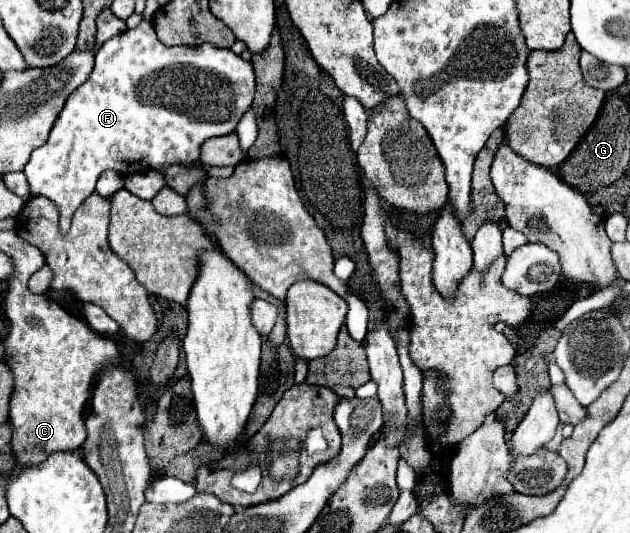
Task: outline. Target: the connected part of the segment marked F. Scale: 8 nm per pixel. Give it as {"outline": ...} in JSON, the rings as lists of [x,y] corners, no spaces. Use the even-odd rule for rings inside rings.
{"outline":[[[144,20],[138,28],[112,36],[98,50],[90,78],[68,96],[50,130],[48,142],[32,152],[30,162],[24,168],[30,192],[46,196],[56,204],[60,212],[60,228],[66,232],[74,210],[94,192],[96,180],[104,170],[116,170],[122,176],[128,176],[170,164],[194,164],[200,160],[200,146],[208,138],[226,136],[230,130],[236,130],[252,100],[254,68],[248,60],[224,48],[214,48],[212,44],[168,48],[156,38],[152,22]],[[166,98],[174,100],[170,108],[166,108]]]}

